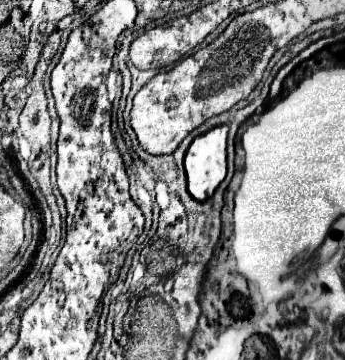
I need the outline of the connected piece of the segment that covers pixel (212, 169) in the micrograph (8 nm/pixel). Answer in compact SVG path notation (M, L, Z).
M226 125L212 127L198 135L186 151L184 167L188 175L188 193L196 201L212 197L226 177L226 135Z

